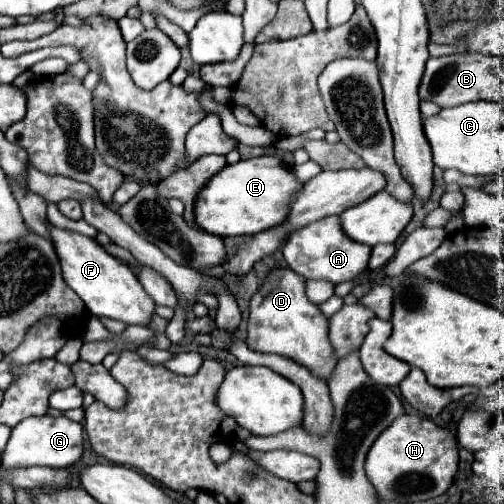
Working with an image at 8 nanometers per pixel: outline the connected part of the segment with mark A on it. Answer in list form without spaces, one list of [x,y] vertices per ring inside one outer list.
[[[337,215],[325,217],[321,221],[309,223],[303,229],[293,231],[289,235],[289,241],[283,245],[283,257],[295,273],[303,275],[305,279],[325,279],[325,281],[307,281],[307,297],[315,305],[321,305],[323,301],[331,299],[335,285],[343,281],[351,281],[357,275],[361,275],[367,269],[369,255],[371,255],[369,245],[355,243],[343,235]]]

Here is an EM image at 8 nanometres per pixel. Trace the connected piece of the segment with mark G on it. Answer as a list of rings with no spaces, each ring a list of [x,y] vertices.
[[[27,417],[21,423],[17,423],[11,431],[9,443],[3,451],[3,463],[1,469],[9,471],[15,467],[71,467],[79,461],[83,453],[83,427],[81,423],[75,423],[67,417]]]

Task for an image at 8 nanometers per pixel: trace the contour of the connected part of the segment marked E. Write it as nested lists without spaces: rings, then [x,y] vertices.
[[[277,155],[253,157],[237,161],[219,171],[201,191],[195,203],[195,221],[207,233],[219,237],[255,235],[269,227],[279,227],[289,217],[293,195],[303,187],[293,169],[289,169]]]

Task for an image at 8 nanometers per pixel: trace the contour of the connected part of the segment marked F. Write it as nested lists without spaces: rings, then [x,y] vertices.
[[[47,223],[55,253],[61,263],[65,283],[83,299],[87,311],[97,317],[111,317],[125,321],[127,325],[149,325],[153,317],[153,299],[145,293],[139,279],[133,275],[129,265],[109,255],[95,239],[81,233],[59,229]]]

